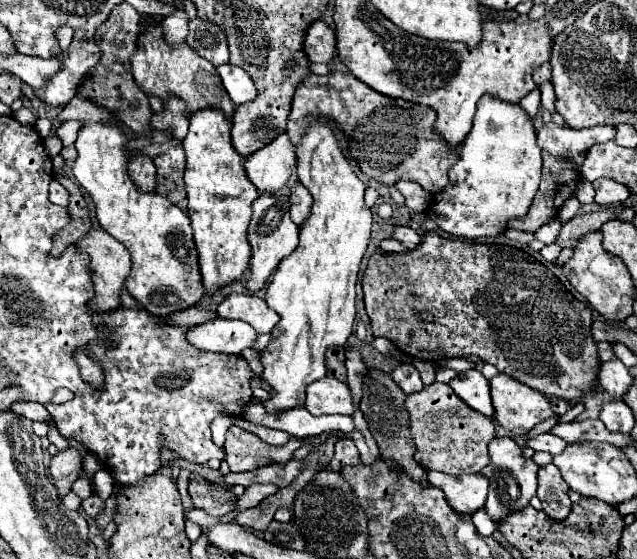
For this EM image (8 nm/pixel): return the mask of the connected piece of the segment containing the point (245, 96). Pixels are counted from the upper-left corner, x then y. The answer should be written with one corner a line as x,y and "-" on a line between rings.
223,64
217,68
225,90
229,92
233,104
245,104
255,98
255,86
249,74
245,74
243,68
233,66
233,64

